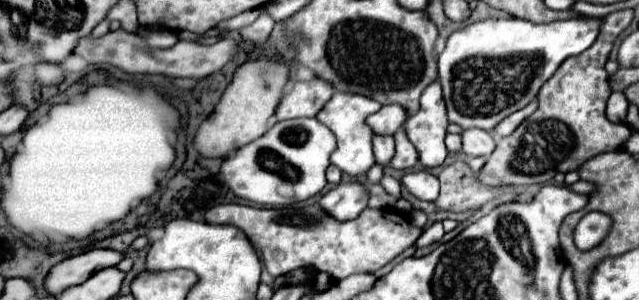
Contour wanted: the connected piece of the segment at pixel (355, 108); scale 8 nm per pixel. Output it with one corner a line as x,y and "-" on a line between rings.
333,93
333,97
325,103
325,107
317,113
317,121
321,121
323,125
327,125
335,137
337,137
337,149
331,155
331,163
337,165
343,173
351,175
351,177
359,177
365,175
375,159
373,159
373,151
371,151
371,129
365,125
367,115
379,111
381,105
375,103
373,99
367,99
363,95
347,95
347,93

